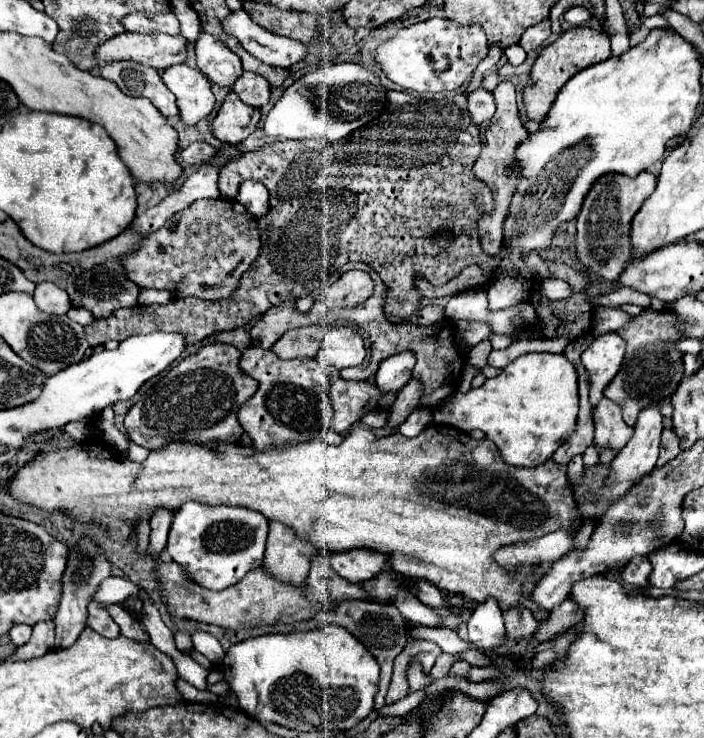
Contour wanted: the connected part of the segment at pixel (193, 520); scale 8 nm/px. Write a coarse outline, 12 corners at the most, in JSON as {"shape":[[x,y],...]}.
{"shape":[[188,501],[166,549],[220,591],[262,565],[268,519]]}

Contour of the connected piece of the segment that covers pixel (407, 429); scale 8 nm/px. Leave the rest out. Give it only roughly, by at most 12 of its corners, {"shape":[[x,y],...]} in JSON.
{"shape":[[416,407],[398,427],[402,435],[418,435],[432,423],[426,407]]}

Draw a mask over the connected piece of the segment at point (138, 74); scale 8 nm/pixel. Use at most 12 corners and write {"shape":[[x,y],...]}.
{"shape":[[118,61],[102,77],[130,97],[150,99],[164,117],[178,115],[158,71]]}

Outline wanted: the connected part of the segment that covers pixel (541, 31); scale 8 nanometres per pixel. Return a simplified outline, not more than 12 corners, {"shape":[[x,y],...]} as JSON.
{"shape":[[550,19],[528,27],[519,44],[534,51],[550,39]]}

